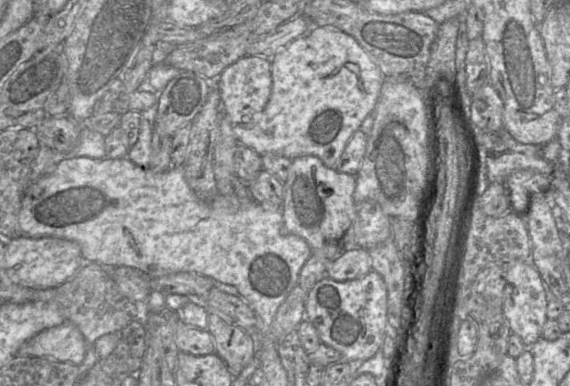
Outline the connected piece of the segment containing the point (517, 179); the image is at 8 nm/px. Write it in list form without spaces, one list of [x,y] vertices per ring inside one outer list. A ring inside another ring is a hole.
[[[518,170],[510,173],[503,181],[508,191],[508,203],[511,209],[517,213],[522,213],[533,193],[548,192],[551,176],[540,175],[529,170]]]

